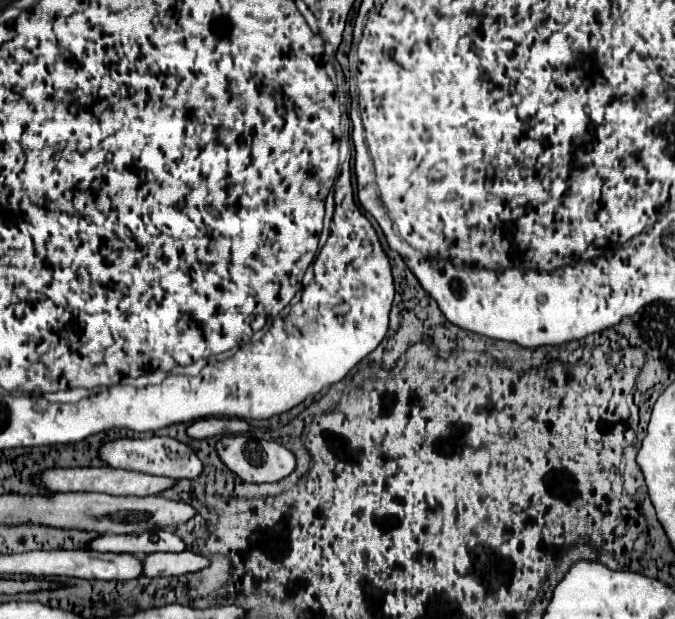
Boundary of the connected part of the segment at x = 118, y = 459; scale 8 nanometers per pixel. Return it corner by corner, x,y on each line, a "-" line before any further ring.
152,436
152,438
118,438
112,442
106,442
100,448
100,458
112,466
112,468
126,468
126,470
138,470
144,474
156,474
156,476
166,476
166,478
186,478
194,480
202,474
204,464
196,456
196,452
188,446
182,444
170,436

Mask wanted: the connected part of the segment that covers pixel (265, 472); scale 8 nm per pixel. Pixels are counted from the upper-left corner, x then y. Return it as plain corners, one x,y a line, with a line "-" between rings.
238,434
238,436
222,436
216,444
218,456
222,458
222,462
234,472
238,474
244,482
280,482
282,478
286,478
288,474
294,472
296,468
296,456
284,448
278,442
272,440
260,440
248,434

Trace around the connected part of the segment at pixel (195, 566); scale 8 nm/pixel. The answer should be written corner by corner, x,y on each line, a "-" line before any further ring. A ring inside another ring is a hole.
190,550
180,554
150,554
144,560
144,574
154,576
182,576
182,574
194,574
198,570
204,570
210,566
210,560
206,556
194,554

